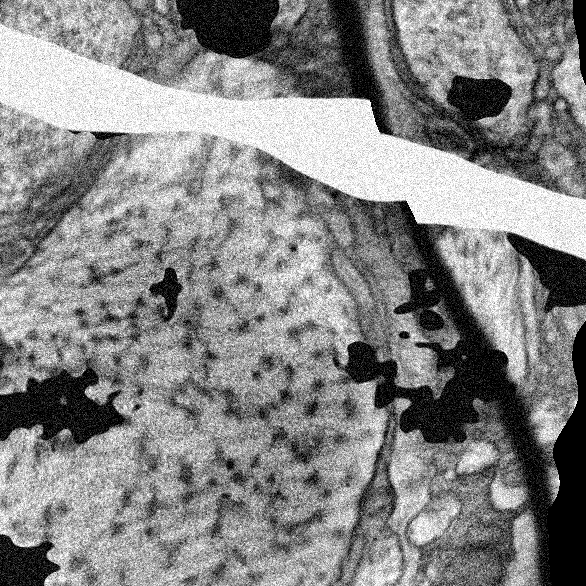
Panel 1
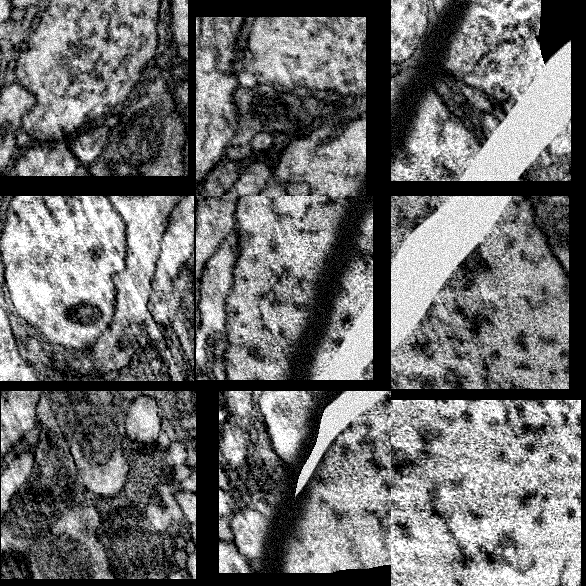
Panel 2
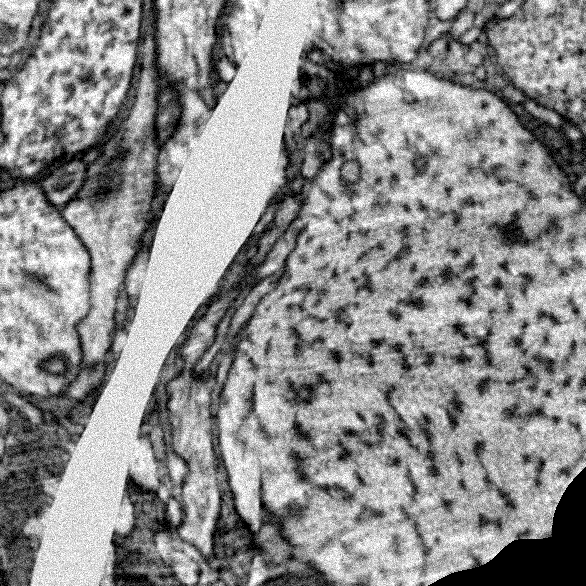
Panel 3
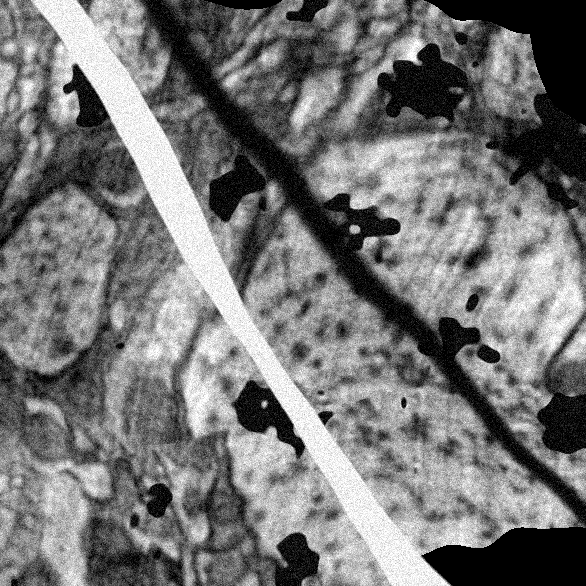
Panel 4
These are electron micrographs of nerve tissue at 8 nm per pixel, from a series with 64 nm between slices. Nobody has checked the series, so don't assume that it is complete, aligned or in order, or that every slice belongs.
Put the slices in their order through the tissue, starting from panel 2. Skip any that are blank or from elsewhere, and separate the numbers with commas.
2, 3, 1, 4

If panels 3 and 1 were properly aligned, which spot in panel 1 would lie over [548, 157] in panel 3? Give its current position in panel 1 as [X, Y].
[59, 223]

